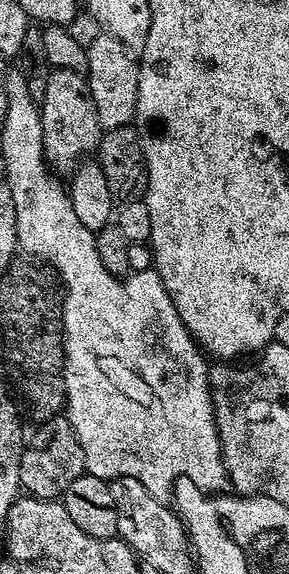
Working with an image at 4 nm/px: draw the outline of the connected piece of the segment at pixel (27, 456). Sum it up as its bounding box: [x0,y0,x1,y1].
[20,415,86,500]

